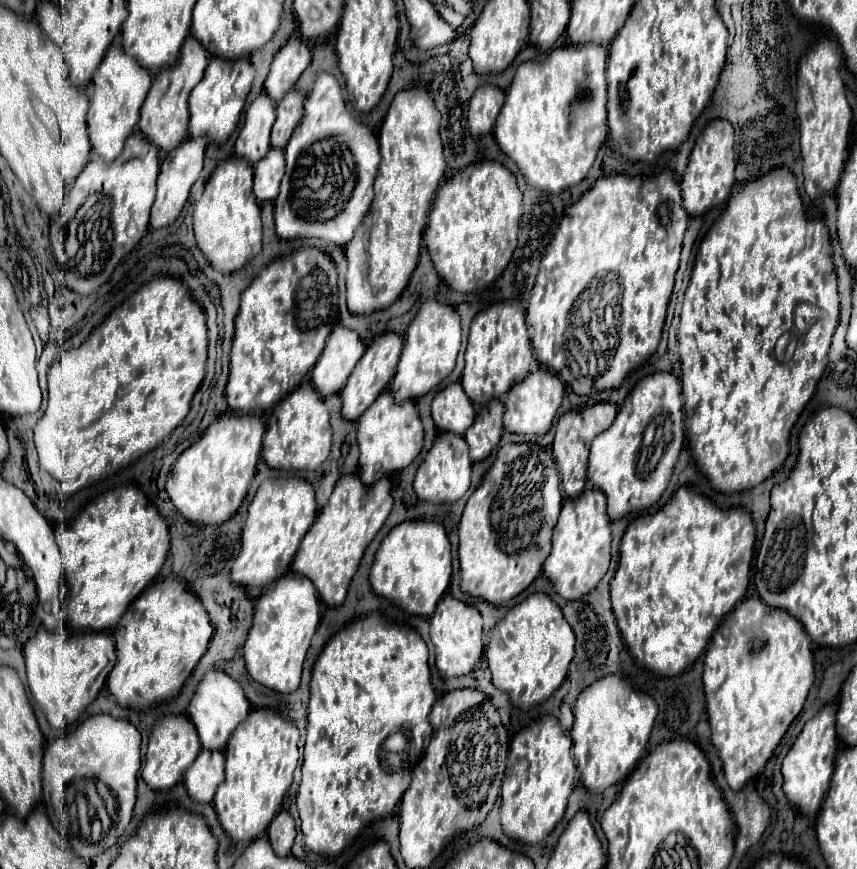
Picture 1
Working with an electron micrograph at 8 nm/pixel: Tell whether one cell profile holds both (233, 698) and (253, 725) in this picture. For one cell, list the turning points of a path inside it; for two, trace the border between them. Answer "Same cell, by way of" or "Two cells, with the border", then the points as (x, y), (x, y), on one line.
Two cells, with the border (224, 751), (236, 726), (241, 724), (248, 717), (250, 710), (254, 708)

